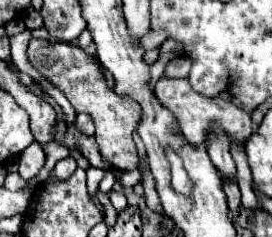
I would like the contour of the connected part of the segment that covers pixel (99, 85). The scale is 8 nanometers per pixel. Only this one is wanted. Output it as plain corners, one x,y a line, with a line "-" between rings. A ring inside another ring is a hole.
46,39
30,41
28,61
68,97
68,101
74,105
78,113
92,115
94,125
96,125
94,137
104,159
120,171
132,171
138,165
138,151
132,139
134,129
138,125
138,105
132,99
118,97
114,89
106,85
102,65
76,45
60,43
60,41
46,41

